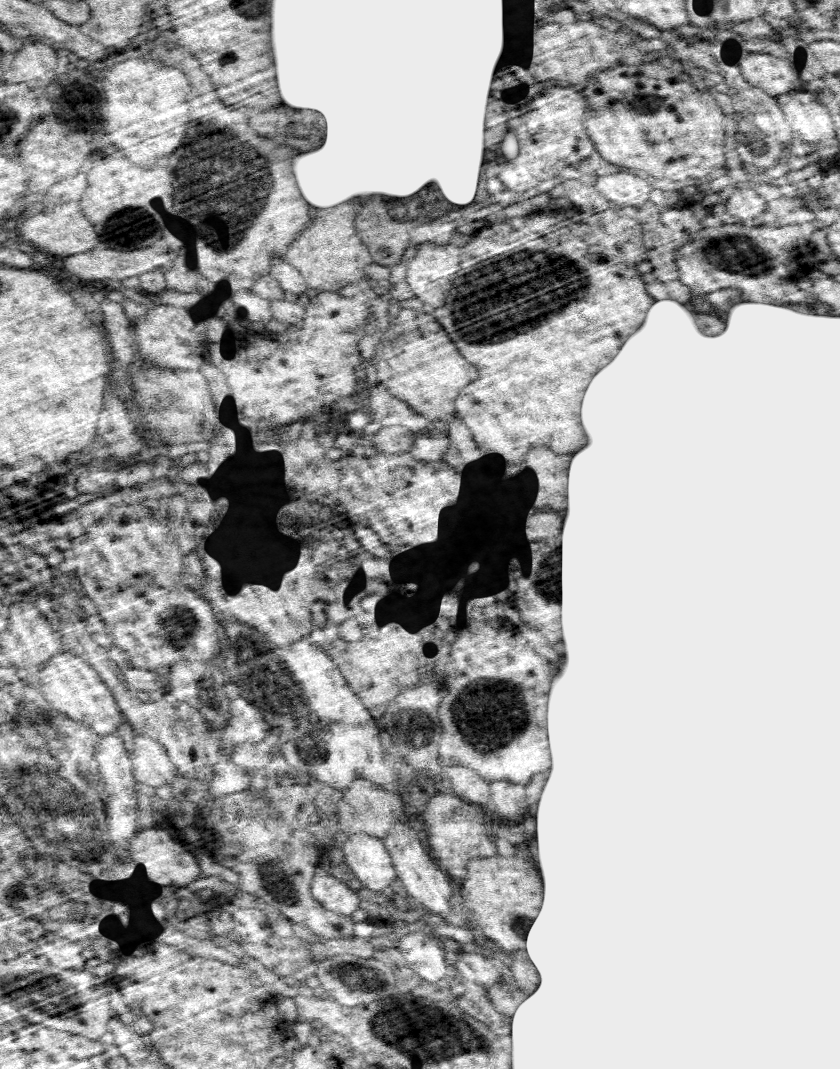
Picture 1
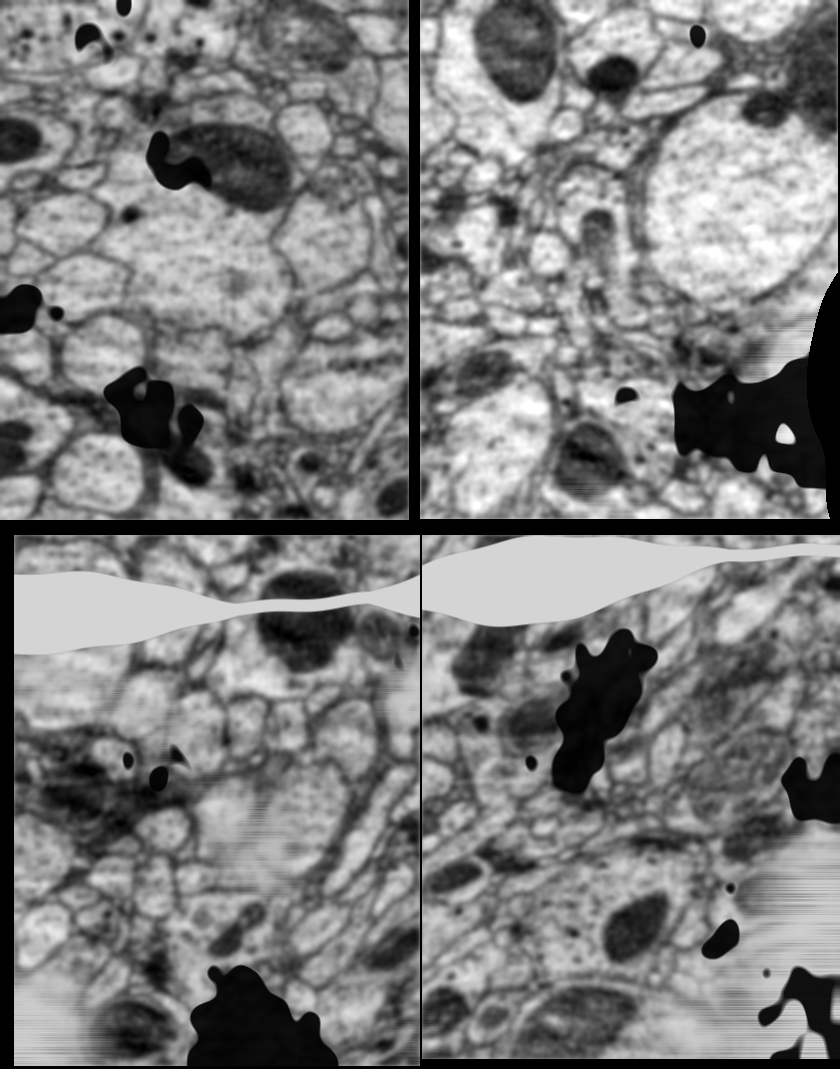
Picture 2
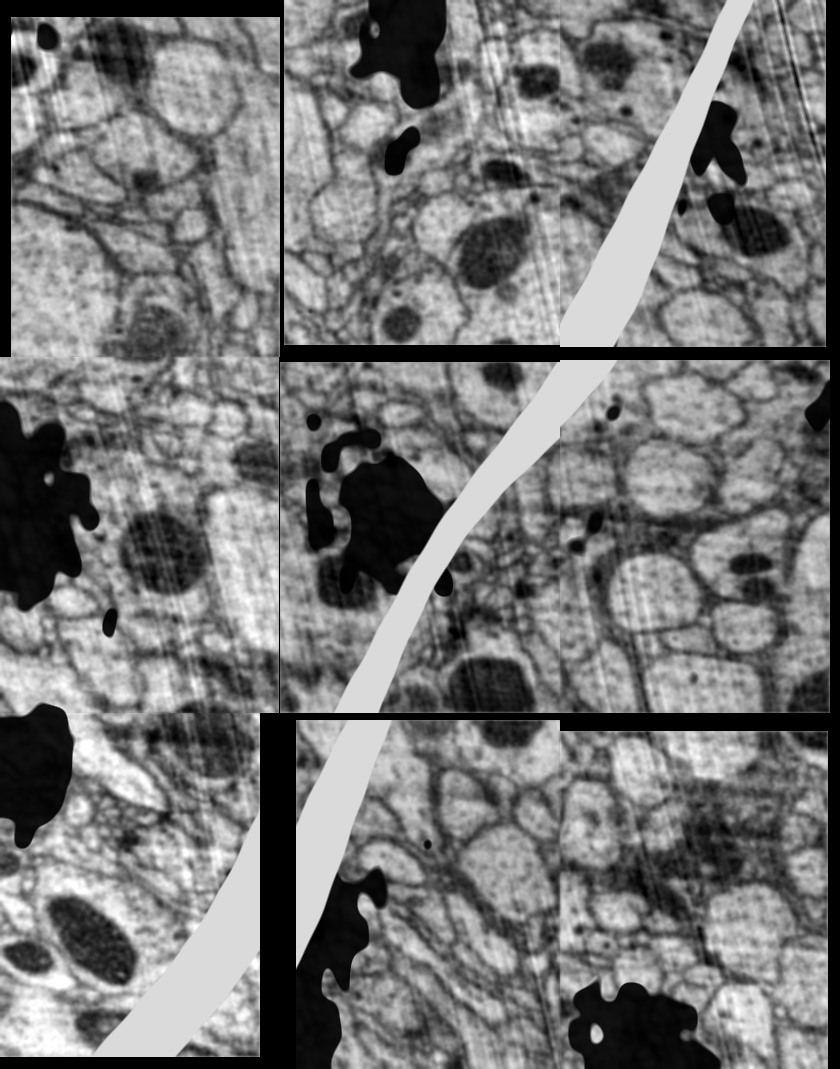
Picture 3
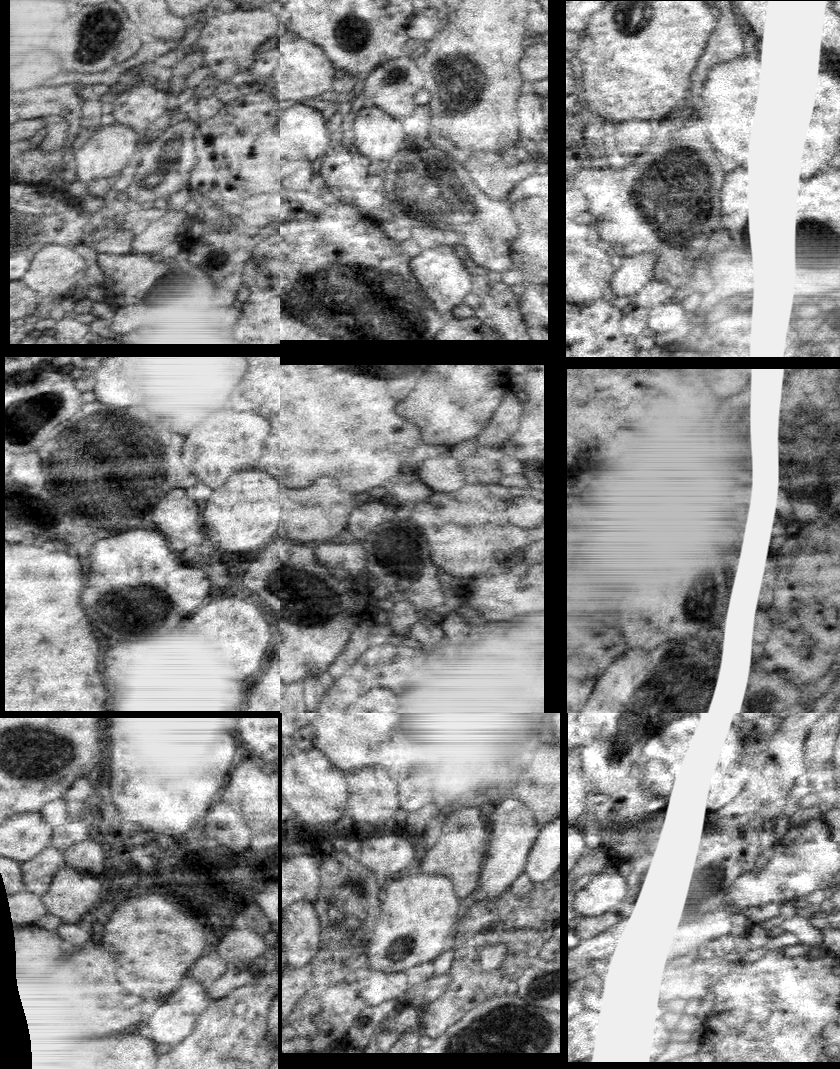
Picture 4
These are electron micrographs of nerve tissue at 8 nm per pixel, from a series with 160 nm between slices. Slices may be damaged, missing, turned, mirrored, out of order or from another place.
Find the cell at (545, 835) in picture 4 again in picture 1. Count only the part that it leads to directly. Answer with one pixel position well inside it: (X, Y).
(365, 854)

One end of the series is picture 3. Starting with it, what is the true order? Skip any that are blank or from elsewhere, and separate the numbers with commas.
3, 2, 1, 4

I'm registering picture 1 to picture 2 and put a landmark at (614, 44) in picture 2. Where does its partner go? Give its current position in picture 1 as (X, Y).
(123, 202)

